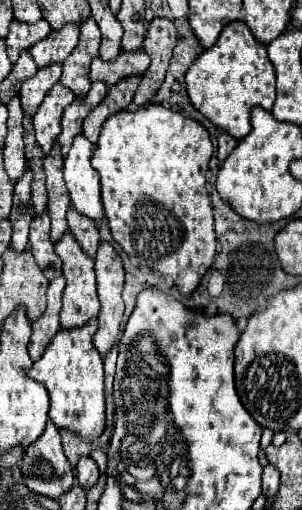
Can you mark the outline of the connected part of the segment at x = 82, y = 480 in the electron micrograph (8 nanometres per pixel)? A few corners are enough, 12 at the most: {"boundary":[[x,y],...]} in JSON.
{"boundary":[[80,457],[76,465],[78,483],[82,489],[98,481],[98,465],[92,457]]}

